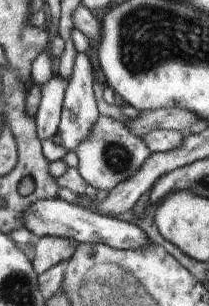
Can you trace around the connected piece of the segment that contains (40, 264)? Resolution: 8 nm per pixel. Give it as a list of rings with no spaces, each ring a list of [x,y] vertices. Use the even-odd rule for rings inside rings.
[[[40,237],[33,245],[33,259],[30,261],[33,271],[38,275],[59,261],[68,260],[77,244],[69,238]]]

